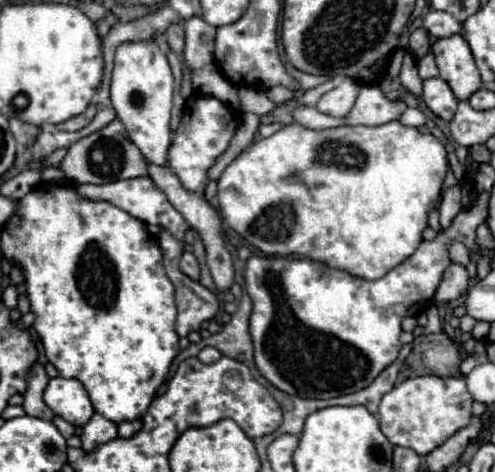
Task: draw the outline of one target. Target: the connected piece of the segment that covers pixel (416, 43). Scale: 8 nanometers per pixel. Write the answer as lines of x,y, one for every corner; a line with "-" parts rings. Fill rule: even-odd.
418,28
410,34
410,52
418,58
422,58
424,54
430,52
430,40
428,40
428,32
424,28

